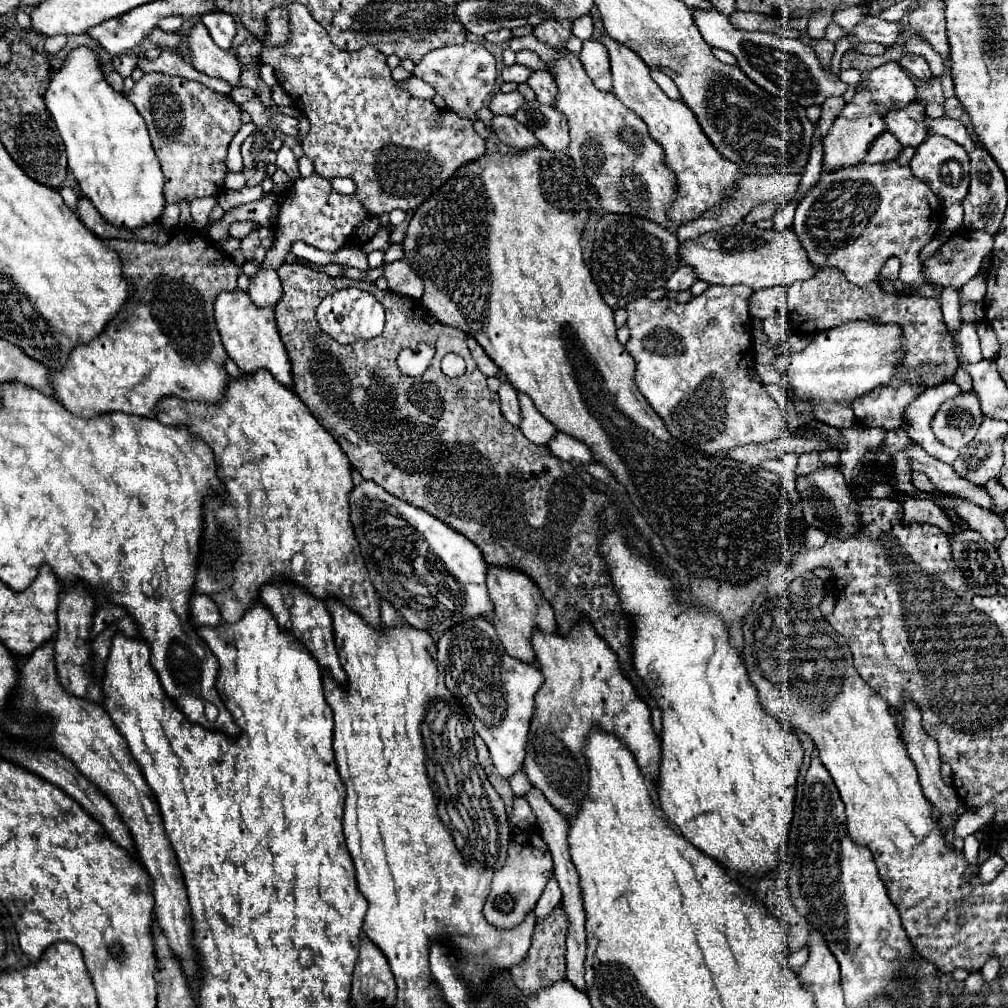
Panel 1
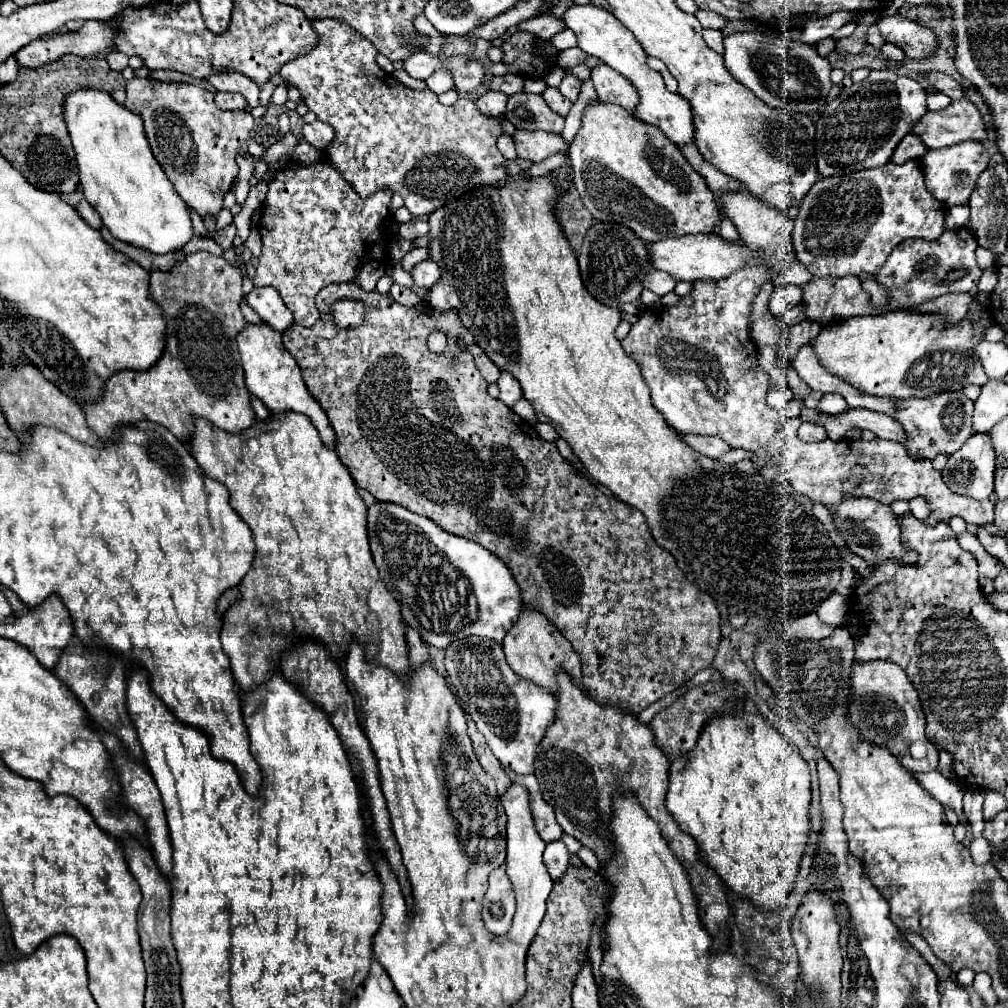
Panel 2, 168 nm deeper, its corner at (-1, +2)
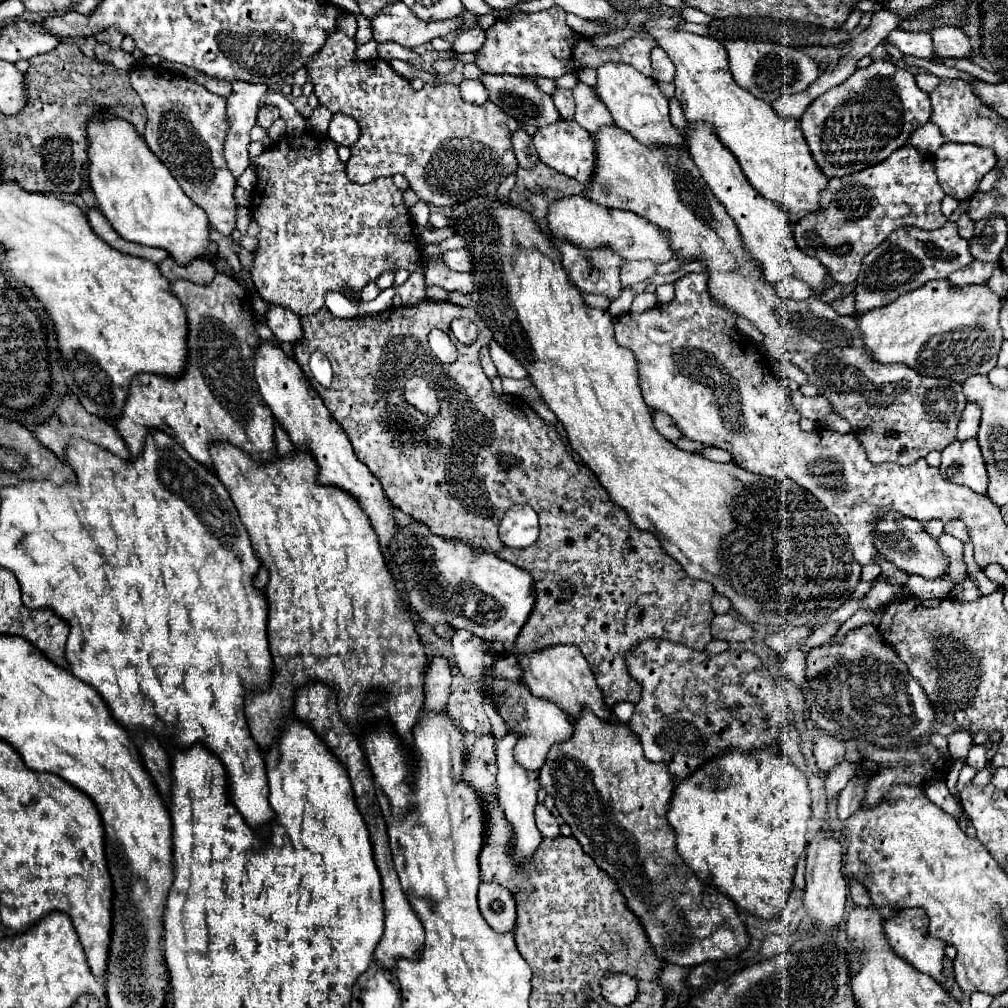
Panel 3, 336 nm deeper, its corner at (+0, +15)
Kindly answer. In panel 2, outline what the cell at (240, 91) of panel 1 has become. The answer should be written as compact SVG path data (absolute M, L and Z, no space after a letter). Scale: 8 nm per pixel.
M216 93L214 103L218 109L244 109L244 99L238 93Z

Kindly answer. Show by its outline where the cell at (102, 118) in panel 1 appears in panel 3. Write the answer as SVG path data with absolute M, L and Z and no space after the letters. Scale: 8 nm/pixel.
M103 108L89 116L87 138L91 190L103 216L121 238L165 248L177 264L187 264L197 256L215 260L215 254L207 252L209 222L205 212L179 188L167 166L147 148L147 142L135 132L131 122Z

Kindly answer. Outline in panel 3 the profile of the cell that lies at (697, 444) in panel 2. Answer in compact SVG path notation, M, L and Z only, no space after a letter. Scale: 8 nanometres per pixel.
M653 412L653 420L655 420L655 428L657 428L667 440L677 442L677 440L683 438L683 434L679 434L679 428L675 428L673 420L671 420L667 414L663 414L663 412Z

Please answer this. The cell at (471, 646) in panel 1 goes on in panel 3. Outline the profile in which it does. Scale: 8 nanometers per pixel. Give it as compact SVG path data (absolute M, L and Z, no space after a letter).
M457 630L451 638L451 646L453 646L455 666L465 676L465 680L475 684L483 696L489 696L493 700L495 710L505 722L505 728L517 734L515 760L527 770L539 770L545 764L551 744L559 740L567 740L571 736L571 722L567 714L555 702L543 700L541 696L531 696L527 684L513 682L507 678L497 678L495 662L499 658L495 656L495 652L491 652L491 644L487 644L487 640L479 640L479 636L467 630Z

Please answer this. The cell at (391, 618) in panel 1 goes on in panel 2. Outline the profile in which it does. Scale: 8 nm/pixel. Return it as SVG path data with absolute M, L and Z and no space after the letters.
M408 627L406 629L406 639L408 639L408 645L410 645L410 663L412 665L420 665L424 661L430 661L430 655L428 655L428 647L424 645L424 641L420 639L420 635Z

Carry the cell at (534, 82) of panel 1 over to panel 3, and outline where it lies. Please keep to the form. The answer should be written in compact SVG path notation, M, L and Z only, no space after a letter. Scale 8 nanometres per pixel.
M557 88L553 92L553 102L557 106L557 110L561 112L561 118L573 118L573 110L575 110L575 104L573 104L573 96L571 96L571 90L565 90L565 88Z

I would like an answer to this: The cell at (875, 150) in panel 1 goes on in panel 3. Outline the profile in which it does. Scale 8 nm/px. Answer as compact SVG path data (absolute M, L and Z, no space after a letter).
M931 122L923 124L923 126L917 128L915 132L911 132L911 136L909 136L909 144L911 144L913 148L917 148L919 152L929 154L929 156L935 154L937 148L939 148L943 142L945 142L945 140L943 140L939 128L937 128L935 124L931 124Z

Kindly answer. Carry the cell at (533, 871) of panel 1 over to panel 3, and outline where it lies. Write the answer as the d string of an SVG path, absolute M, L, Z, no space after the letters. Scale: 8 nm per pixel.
M483 882L479 886L479 910L495 932L507 932L515 926L515 900L507 888L495 882Z

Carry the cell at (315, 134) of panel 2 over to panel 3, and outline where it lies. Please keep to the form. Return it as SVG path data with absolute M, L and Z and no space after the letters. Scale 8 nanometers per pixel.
M333 114L327 134L329 134L331 140L335 140L337 144L351 146L351 144L355 144L355 140L359 138L359 124L357 124L351 116Z

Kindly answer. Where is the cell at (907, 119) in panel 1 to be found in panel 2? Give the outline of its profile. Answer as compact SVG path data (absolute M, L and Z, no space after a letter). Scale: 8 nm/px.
M966 99L953 100L944 111L928 111L914 133L930 147L940 149L962 141L984 141L988 125L980 111Z

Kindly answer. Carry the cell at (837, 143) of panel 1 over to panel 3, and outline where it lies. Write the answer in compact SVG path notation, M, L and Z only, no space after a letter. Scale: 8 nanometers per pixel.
M881 58L863 70L855 70L843 84L819 96L801 116L801 128L821 172L845 176L891 156L907 144L915 128L929 122L929 116L929 94L915 84L915 76L889 58Z

